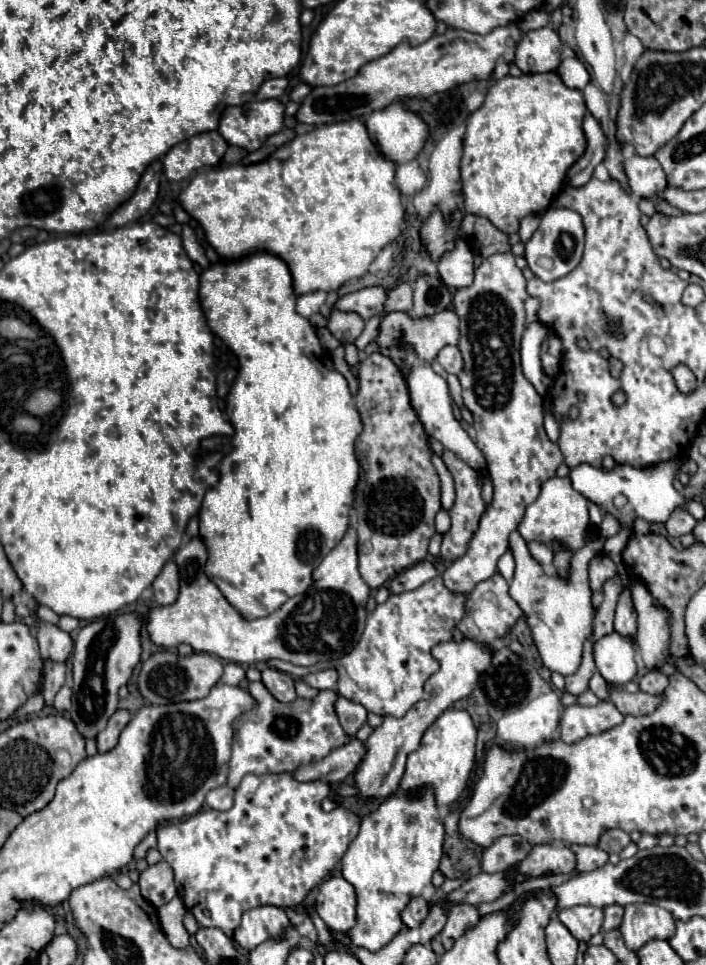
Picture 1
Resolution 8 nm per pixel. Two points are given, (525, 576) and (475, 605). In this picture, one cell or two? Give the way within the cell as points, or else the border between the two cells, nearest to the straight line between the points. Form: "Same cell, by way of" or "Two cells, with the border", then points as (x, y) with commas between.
Two cells, with the border (509, 582), (509, 594), (512, 596), (512, 599), (514, 599), (514, 601), (516, 601), (516, 603), (518, 603), (518, 605), (520, 606), (522, 615)

